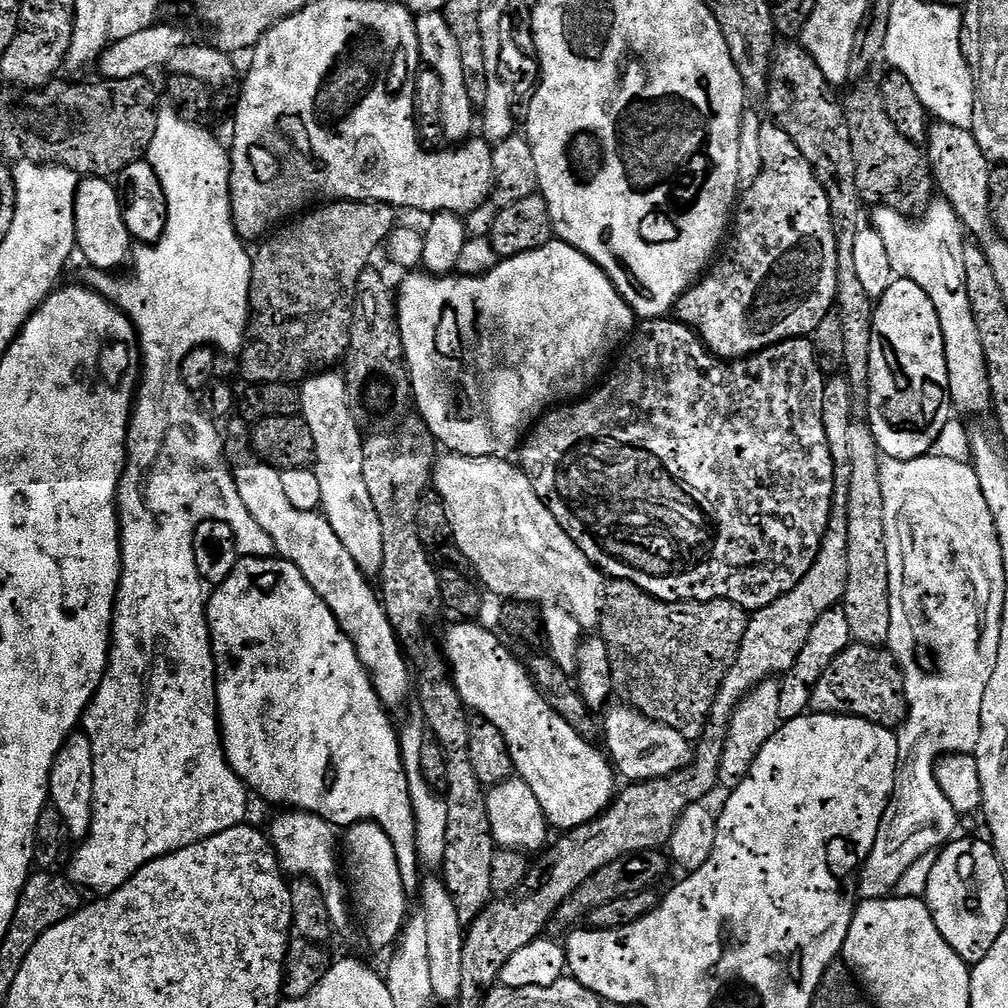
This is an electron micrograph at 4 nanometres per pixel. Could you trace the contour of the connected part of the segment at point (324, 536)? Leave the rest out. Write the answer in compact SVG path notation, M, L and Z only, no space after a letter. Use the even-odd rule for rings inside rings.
M255 454L247 455L234 468L238 494L242 502L246 502L246 510L250 510L254 522L258 522L258 526L262 526L262 530L274 538L277 553L298 566L298 570L302 570L302 578L306 578L318 598L326 602L330 614L334 614L338 626L346 638L350 638L358 654L358 662L362 662L367 670L384 707L389 710L402 707L413 695L414 676L377 589L368 585L371 584L369 577L356 565L354 558L350 558L346 546L338 542L338 534L334 534L324 515L319 511L298 510L288 501L280 477L281 469L272 468Z

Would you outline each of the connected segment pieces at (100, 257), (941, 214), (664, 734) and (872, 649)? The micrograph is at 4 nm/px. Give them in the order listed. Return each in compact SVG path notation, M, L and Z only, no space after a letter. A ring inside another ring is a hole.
M84 178L79 181L76 194L76 247L79 255L84 255L100 270L114 270L127 260L129 263L134 248L132 235L126 230L124 221L125 205L117 185L113 184L108 180Z
M943 198L933 199L919 218L899 212L893 208L877 207L870 221L886 246L887 257L893 273L901 280L918 282L922 290L926 290L926 298L934 302L934 310L938 310L938 322L942 326L944 353L946 354L946 370L948 371L948 393L952 395L952 403L964 412L989 411L992 402L992 390L988 381L988 367L984 351L980 345L978 326L974 322L974 310L970 310L970 294L966 292L966 229L958 214Z
M623 702L617 703L617 705L617 708L609 707L603 713L605 716L604 720L602 716L602 744L614 765L615 771L623 779L625 776L625 781L653 780L654 778L669 776L682 770L692 761L694 755L693 741L688 740L682 734L678 734L678 730L670 730L670 726L646 718L635 708L629 708Z
M857 642L849 644L842 654L838 654L838 658L834 658L834 662L830 662L830 666L826 666L826 674L818 678L810 708L813 713L857 716L883 728L899 729L908 716L908 703L904 697L904 679L898 662L887 647Z

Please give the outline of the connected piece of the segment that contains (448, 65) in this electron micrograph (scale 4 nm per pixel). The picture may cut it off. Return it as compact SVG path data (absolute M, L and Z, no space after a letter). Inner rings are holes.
M443 11L419 13L416 29L421 61L440 75L440 124L444 127L444 136L448 140L456 140L452 142L467 141L477 127L478 108L466 94L466 74L462 70L462 50L458 48L458 38L454 38L454 30L450 30Z

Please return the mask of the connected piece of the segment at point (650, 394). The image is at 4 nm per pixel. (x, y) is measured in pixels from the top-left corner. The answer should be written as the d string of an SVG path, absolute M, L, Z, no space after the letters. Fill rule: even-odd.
M657 318L637 323L599 387L575 402L553 407L536 421L519 449L519 467L528 475L534 494L538 494L550 514L554 514L562 530L566 530L578 550L582 550L605 577L628 580L656 600L665 600L668 604L729 600L745 610L770 606L806 578L806 570L810 570L818 558L832 513L834 458L830 454L830 442L826 442L826 426L822 426L822 390L826 373L820 369L816 348L810 341L808 338L783 340L781 344L763 348L755 356L722 360L711 355L700 341L700 335L678 319Z

